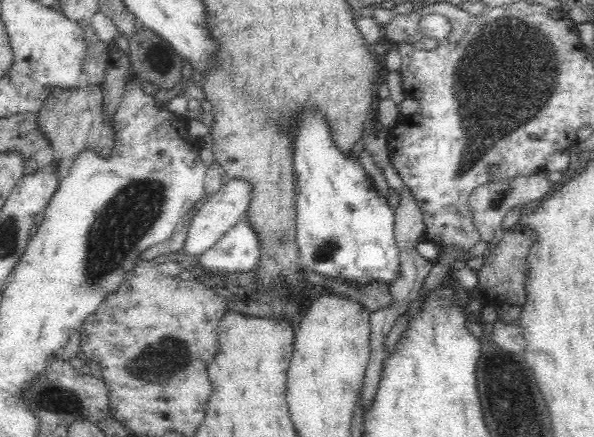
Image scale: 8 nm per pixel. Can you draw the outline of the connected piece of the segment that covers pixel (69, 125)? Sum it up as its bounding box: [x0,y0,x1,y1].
[37,84,115,169]

